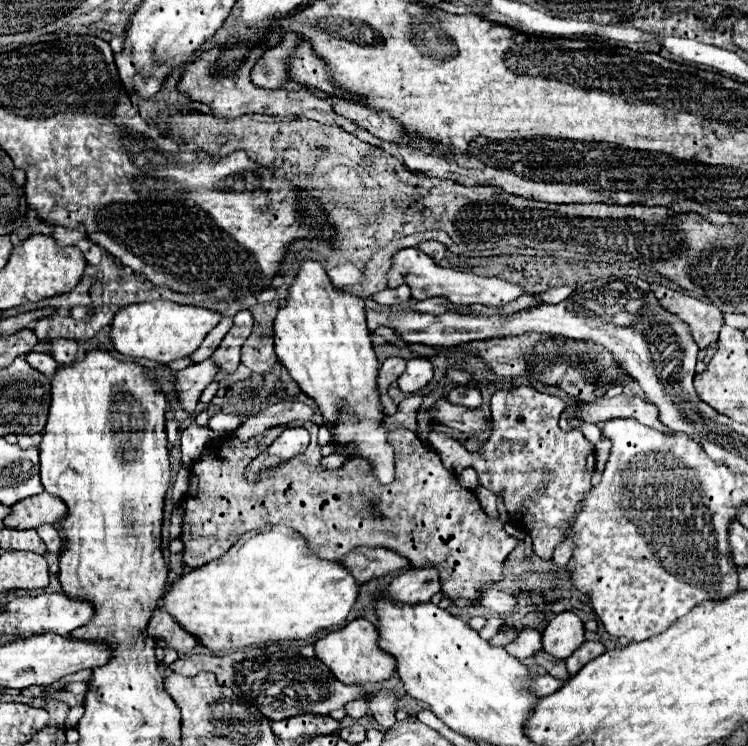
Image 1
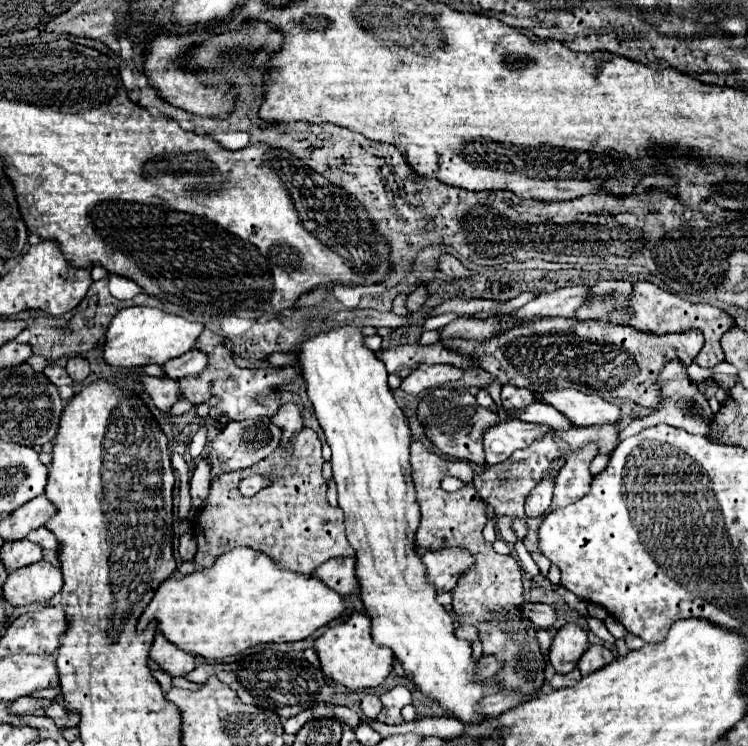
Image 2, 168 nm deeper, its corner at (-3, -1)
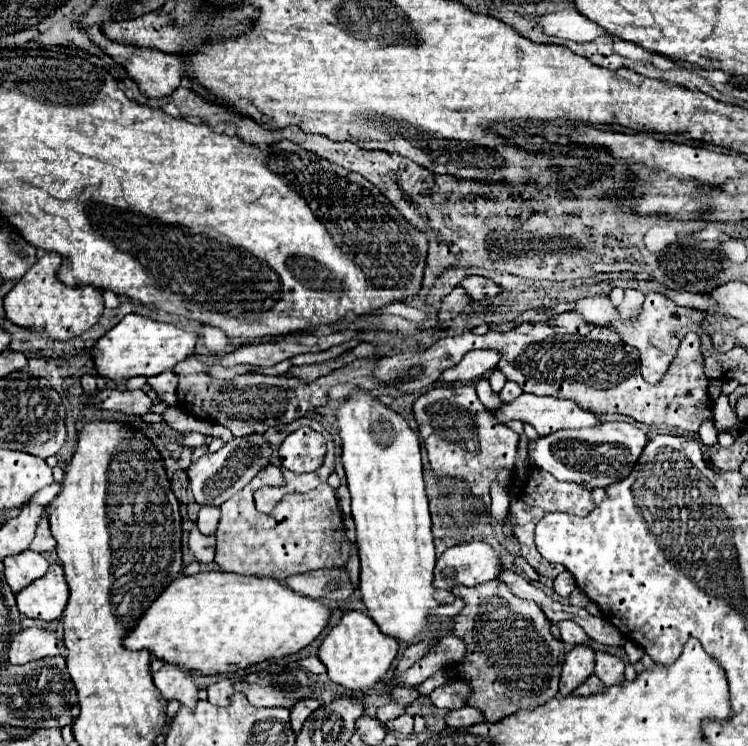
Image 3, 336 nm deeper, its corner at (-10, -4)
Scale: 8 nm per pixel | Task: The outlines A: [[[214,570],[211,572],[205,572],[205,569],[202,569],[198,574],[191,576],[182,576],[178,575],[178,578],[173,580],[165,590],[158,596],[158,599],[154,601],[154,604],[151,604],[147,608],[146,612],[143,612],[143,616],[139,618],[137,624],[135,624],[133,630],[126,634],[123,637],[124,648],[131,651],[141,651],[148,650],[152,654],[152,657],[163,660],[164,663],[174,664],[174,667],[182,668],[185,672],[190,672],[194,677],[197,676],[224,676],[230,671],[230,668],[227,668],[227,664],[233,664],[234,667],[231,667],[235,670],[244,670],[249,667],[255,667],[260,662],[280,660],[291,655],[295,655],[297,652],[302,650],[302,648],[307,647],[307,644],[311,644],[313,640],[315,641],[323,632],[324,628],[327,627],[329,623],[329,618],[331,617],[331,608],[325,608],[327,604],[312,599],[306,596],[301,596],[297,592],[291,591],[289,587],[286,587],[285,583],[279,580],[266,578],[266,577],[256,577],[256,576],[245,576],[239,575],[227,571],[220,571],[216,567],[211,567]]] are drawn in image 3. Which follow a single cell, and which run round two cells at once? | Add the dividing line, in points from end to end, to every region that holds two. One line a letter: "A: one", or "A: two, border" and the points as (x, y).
A: one

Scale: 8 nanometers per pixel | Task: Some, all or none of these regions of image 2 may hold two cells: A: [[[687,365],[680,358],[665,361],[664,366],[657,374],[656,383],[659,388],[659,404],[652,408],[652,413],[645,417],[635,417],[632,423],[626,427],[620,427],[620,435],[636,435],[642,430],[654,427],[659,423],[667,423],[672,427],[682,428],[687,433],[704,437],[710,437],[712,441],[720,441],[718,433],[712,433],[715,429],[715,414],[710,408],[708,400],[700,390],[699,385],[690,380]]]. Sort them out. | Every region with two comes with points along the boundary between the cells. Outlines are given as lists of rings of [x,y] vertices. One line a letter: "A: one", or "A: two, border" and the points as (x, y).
A: one

